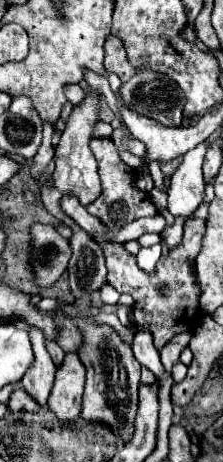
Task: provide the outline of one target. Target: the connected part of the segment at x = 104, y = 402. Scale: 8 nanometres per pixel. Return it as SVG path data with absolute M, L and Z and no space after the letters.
M77 319L77 325L83 329L83 337L87 337L87 349L83 349L83 357L81 357L87 369L81 417L89 423L107 425L117 435L117 439L121 439L123 443L129 443L135 431L135 417L139 407L137 391L139 391L141 365L133 357L131 347L121 341L115 329L107 325L89 323L83 319Z

